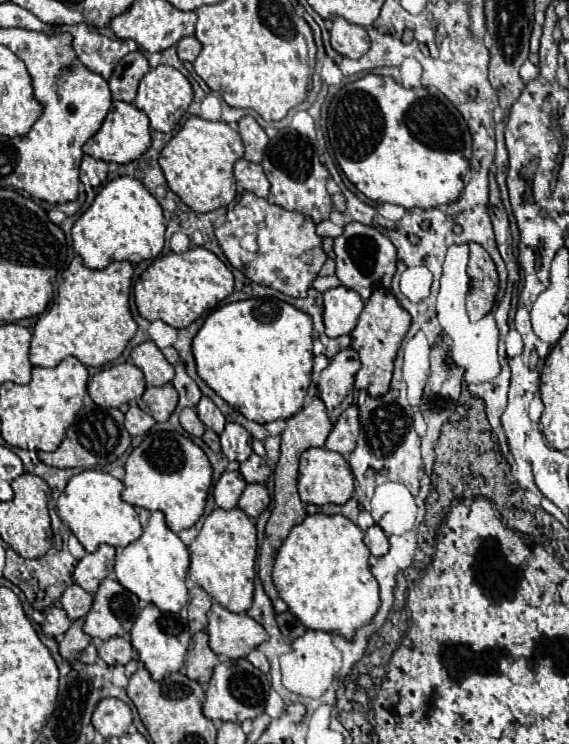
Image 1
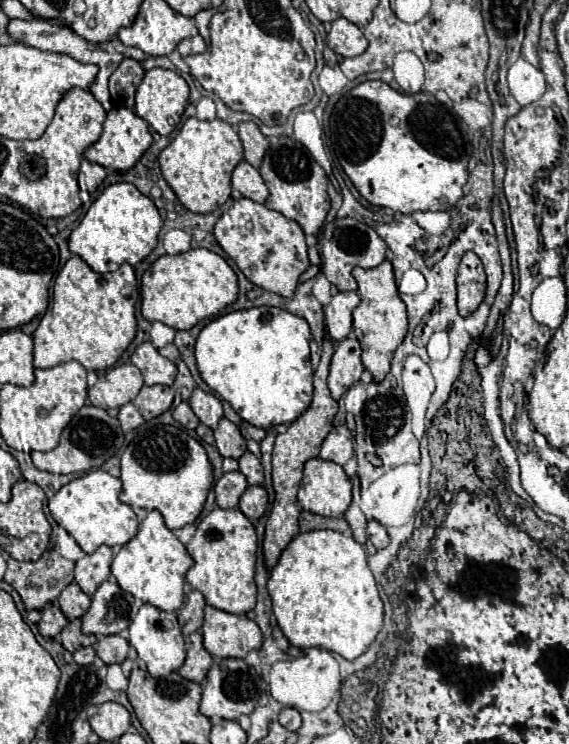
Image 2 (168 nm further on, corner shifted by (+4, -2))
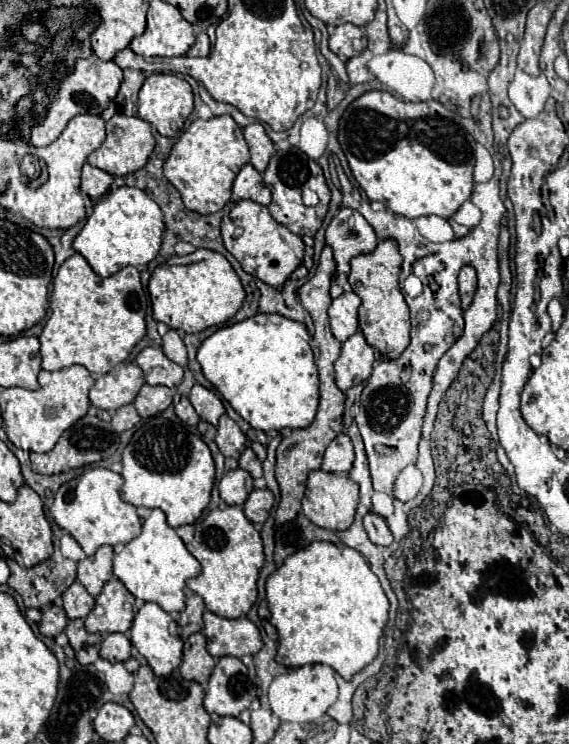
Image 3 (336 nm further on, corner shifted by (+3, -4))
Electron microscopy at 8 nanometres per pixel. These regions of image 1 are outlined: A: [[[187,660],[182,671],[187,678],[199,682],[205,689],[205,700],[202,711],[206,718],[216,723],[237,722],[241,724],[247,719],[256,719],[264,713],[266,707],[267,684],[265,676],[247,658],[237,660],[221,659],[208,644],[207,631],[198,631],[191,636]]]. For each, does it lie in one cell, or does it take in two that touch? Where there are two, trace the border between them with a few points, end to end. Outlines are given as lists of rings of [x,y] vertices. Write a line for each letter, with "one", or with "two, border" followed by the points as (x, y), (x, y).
A: two, border (221, 659), (213, 668), (210, 679), (204, 688)

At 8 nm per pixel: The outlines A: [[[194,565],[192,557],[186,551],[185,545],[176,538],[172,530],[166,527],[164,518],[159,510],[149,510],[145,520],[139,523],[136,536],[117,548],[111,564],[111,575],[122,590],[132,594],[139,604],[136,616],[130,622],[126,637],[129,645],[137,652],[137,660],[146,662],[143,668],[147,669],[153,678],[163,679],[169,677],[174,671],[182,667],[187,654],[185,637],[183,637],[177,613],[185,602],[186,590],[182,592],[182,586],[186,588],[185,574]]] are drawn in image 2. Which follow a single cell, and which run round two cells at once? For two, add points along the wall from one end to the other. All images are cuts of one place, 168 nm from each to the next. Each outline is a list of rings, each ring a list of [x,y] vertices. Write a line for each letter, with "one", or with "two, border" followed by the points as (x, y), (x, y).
A: two, border (140, 603), (152, 603), (165, 611), (176, 613)

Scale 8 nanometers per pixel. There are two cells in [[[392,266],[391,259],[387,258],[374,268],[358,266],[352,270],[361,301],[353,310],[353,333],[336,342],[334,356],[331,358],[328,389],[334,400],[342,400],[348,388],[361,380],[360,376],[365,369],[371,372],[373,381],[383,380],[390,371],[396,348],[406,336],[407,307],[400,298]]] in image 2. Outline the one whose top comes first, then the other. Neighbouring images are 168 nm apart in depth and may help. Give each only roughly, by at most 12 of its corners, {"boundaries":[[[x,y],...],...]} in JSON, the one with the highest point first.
{"boundaries":[[[390,258],[353,268],[353,334],[373,381],[390,371],[407,307]],[[353,333],[336,342],[328,389],[337,401],[365,370]]]}

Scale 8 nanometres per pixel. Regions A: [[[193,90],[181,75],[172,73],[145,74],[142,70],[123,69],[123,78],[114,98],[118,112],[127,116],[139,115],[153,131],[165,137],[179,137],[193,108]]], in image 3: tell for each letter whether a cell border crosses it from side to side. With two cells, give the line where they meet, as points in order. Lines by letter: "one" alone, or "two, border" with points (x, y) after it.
A: two, border (146, 74), (137, 94), (138, 114)

